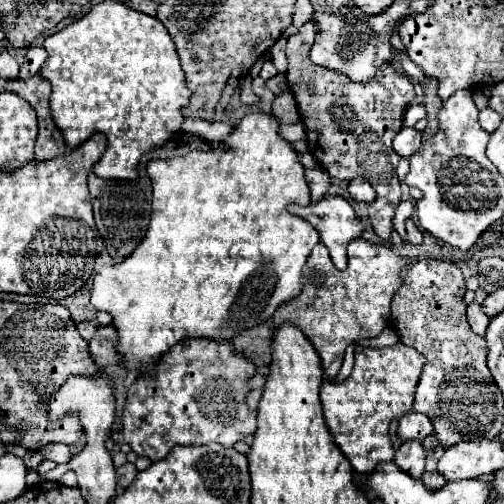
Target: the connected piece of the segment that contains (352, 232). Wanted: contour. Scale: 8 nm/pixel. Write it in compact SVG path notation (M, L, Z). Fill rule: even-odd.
M324 197L322 201L308 207L288 205L288 209L290 213L310 221L310 225L318 231L320 241L328 247L336 269L344 271L348 263L346 245L350 239L362 237L362 223L354 215L350 203L342 197Z

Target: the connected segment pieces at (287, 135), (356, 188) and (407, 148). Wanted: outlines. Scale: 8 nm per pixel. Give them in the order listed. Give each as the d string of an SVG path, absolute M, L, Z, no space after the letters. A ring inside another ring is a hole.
M298 121L298 123L292 123L292 125L282 125L282 133L280 133L280 137L282 137L284 141L288 141L288 143L300 141L300 139L306 137L304 125L300 125L300 121Z
M362 177L352 179L352 181L348 183L348 193L352 195L352 199L356 199L356 201L364 201L364 203L374 201L374 197L376 197L372 185L370 185L366 179L362 179Z
M402 127L402 131L394 137L392 147L400 157L410 159L420 149L420 143L422 143L422 133L418 133L412 127Z

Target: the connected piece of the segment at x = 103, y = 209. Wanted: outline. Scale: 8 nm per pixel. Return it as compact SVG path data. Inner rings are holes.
M94 173L88 175L90 187L90 201L94 207L96 227L104 239L106 251L114 261L126 259L136 245L144 239L148 221L150 221L150 201L152 201L152 187L142 185L142 177L136 181L116 181L116 179L100 179Z

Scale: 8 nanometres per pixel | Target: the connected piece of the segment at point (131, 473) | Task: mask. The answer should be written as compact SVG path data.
M126 463L126 465L122 465L118 471L118 485L122 487L122 489L126 489L132 481L134 481L134 477L136 477L136 467L134 465L130 465L130 463Z

